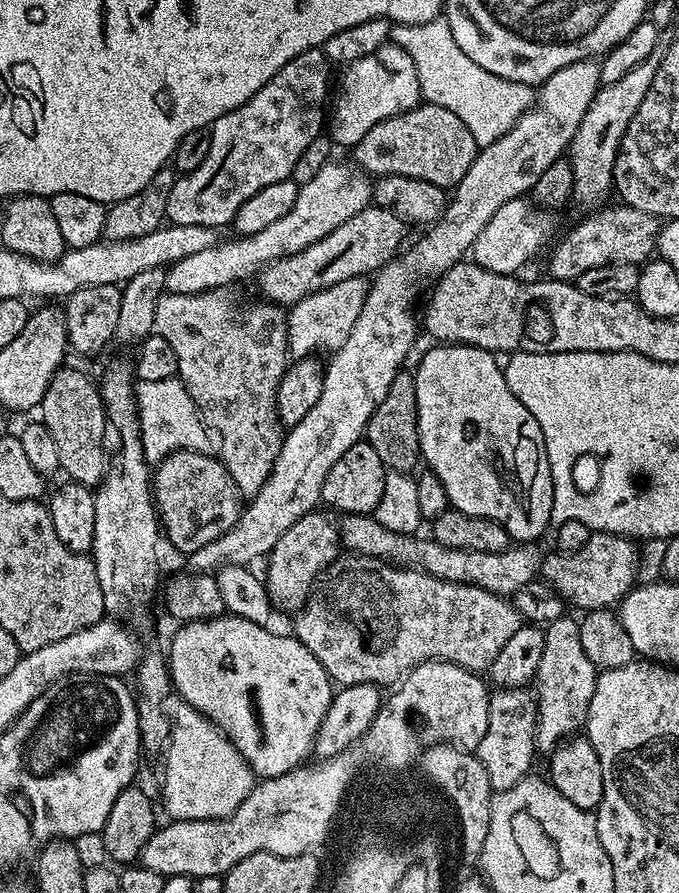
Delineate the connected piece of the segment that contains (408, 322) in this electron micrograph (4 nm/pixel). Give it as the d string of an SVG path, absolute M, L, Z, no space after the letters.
M595 59L574 62L555 72L549 80L545 80L539 85L535 104L526 114L522 114L515 126L490 146L477 151L474 162L470 162L470 170L466 170L466 178L462 178L462 182L458 182L451 193L450 203L445 207L443 216L425 231L428 233L421 240L414 241L412 245L409 243L375 273L368 297L358 314L358 322L354 322L350 330L350 338L342 342L339 350L331 353L329 360L332 361L324 368L322 394L318 394L318 402L310 406L302 422L287 429L284 445L280 448L268 481L264 483L262 490L258 490L256 496L247 501L246 507L241 511L240 521L224 536L219 536L214 542L191 553L191 567L195 571L212 574L225 564L251 565L250 562L255 556L267 557L278 538L282 538L282 534L286 534L286 530L290 530L290 526L294 526L298 518L302 518L307 512L317 511L321 503L322 482L326 482L330 466L334 466L334 462L338 462L338 458L342 458L342 454L346 454L350 446L365 439L368 423L376 405L382 402L382 398L386 398L390 382L394 382L397 372L405 367L404 359L416 344L418 316L417 313L416 316L412 313L412 307L415 306L420 291L422 296L426 286L439 280L442 274L446 274L446 270L461 263L471 253L472 243L478 238L478 234L482 234L482 226L486 226L486 222L494 218L498 206L506 206L506 202L521 199L525 194L531 193L534 182L538 182L538 177L546 171L546 166L550 166L567 153L568 145L578 130L578 122L582 122L582 114L586 114L586 106L590 106L600 86L600 64Z

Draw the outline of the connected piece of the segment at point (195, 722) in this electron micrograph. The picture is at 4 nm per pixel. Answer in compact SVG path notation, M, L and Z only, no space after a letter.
M177 703L175 712L171 713L172 729L168 735L168 743L164 745L164 808L172 820L221 820L230 816L234 810L250 794L254 786L252 768L242 758L238 749L228 741L228 735L214 723L208 720L198 710L189 704Z

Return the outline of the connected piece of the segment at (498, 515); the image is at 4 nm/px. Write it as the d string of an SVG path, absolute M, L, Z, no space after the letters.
M451 342L441 343L439 346L432 346L428 353L420 360L420 365L414 368L416 378L416 413L418 414L418 438L420 439L420 454L423 463L438 477L448 495L449 505L455 511L471 516L485 516L487 520L498 522L506 531L509 537L516 542L536 542L536 539L548 528L548 523L553 523L552 515L552 471L548 455L544 449L544 435L530 410L514 398L510 386L506 386L504 369L501 361L493 353L487 352L485 348L477 348L474 344L454 344Z

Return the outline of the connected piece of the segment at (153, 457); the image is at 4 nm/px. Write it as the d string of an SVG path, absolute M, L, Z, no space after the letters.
M180 379L136 384L136 413L140 419L140 441L149 465L159 465L172 452L208 452L209 429L200 418L196 404Z

